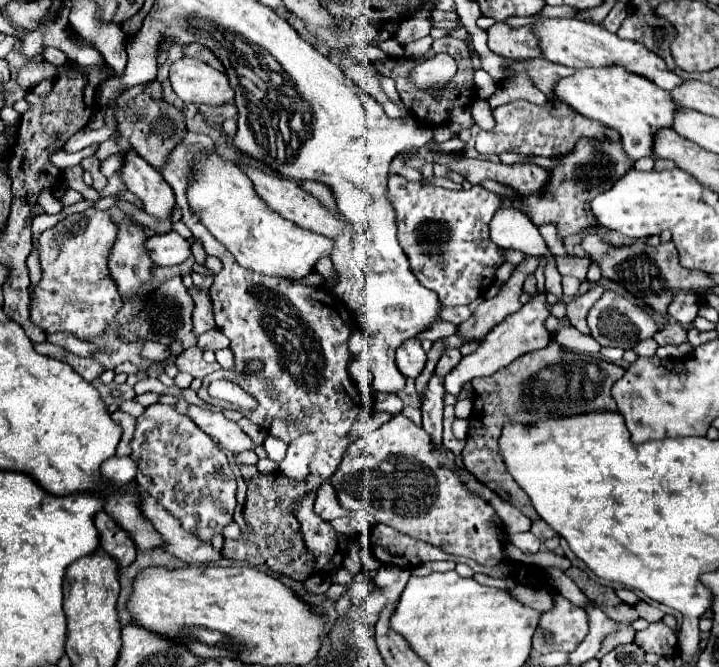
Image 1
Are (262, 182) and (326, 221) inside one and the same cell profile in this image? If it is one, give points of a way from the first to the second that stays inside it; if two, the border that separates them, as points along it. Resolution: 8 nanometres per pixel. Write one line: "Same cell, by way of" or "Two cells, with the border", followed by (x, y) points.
Same cell, by way of (273, 188), (283, 202), (319, 216)

